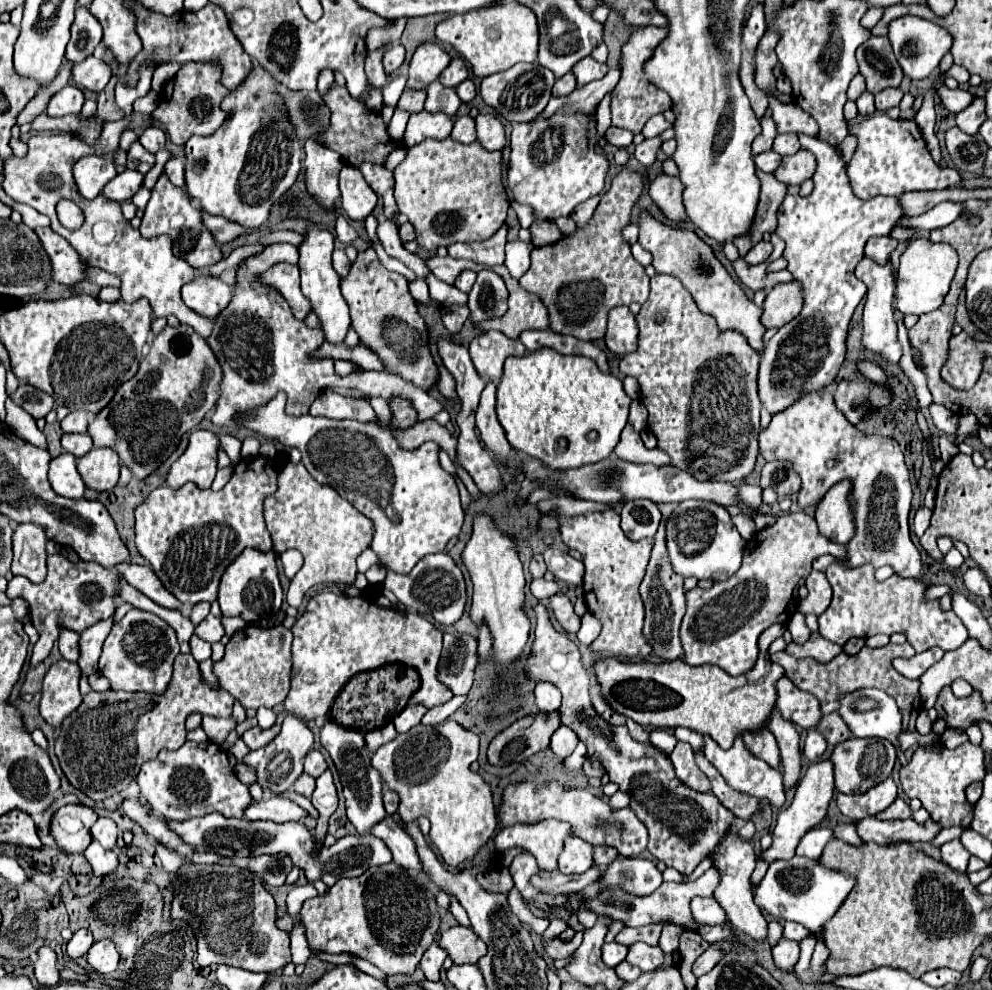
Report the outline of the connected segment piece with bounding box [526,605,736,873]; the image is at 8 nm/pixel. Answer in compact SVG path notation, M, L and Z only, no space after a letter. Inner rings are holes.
M544 605L536 607L536 617L536 639L532 645L530 661L526 665L530 677L534 681L552 681L560 689L562 725L570 727L586 745L586 757L600 761L610 781L616 783L620 791L630 795L630 809L650 833L648 851L668 867L674 867L680 873L692 873L698 863L706 859L708 853L712 853L730 831L736 819L734 813L726 811L714 793L698 793L678 781L674 775L674 765L664 751L656 749L652 743L634 741L626 725L610 725L604 721L590 703L590 675L580 663L576 643L552 627L548 609Z

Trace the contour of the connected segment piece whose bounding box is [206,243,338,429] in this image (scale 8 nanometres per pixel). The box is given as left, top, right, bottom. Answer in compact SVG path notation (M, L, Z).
M274 243L236 267L234 297L228 307L214 317L212 335L206 339L222 367L220 399L210 417L220 429L240 429L240 425L232 425L232 417L258 409L272 399L272 393L284 391L288 397L286 413L298 417L308 413L308 407L322 389L338 387L334 359L312 357L324 343L322 331L308 329L298 321L278 289L260 281L260 275L280 261L298 263L298 247L290 243Z

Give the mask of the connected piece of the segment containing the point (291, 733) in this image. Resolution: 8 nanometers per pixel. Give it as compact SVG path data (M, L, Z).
M286 715L284 723L282 723L282 731L266 747L262 747L258 751L250 751L244 757L244 763L252 765L256 769L258 783L264 789L282 793L282 791L290 789L292 783L302 775L302 763L304 763L304 757L310 751L312 743L314 743L314 737L312 737L312 731L308 729L308 725L296 715Z

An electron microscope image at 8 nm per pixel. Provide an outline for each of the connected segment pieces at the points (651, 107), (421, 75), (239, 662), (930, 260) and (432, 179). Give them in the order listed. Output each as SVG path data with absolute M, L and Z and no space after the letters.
M636 27L630 33L628 41L622 45L622 57L620 57L622 73L620 73L618 85L612 91L612 101L610 101L614 127L624 127L632 133L640 133L652 115L662 113L664 109L670 107L670 97L660 93L660 89L654 89L654 85L650 85L650 81L646 81L642 73L642 63L646 61L646 57L650 57L650 53L654 51L654 45L658 45L662 37L666 37L666 29L662 27Z
M422 43L412 59L408 69L408 87L410 89L426 89L432 81L440 77L440 73L448 67L450 55L436 43Z
M284 625L272 629L244 627L236 631L226 643L226 653L220 661L214 663L214 675L234 699L242 703L244 709L258 709L282 703L290 689L290 671L292 671L292 631Z
M914 237L906 251L900 255L900 269L898 269L898 285L896 285L896 299L898 309L908 315L922 315L938 309L948 293L950 281L954 277L958 265L956 251L946 243L934 243L926 237Z
M450 137L444 141L426 139L420 145L408 149L406 159L394 169L394 197L398 211L408 217L414 225L416 241L424 249L436 249L440 245L448 247L452 243L480 243L488 241L506 221L508 197L502 185L502 151L486 151L478 145L478 141L462 145L452 141Z

